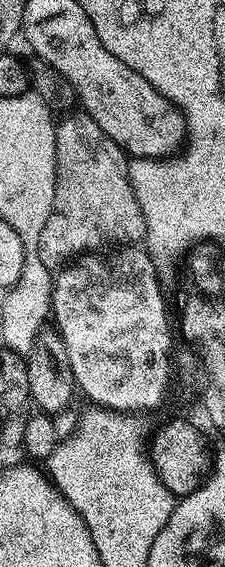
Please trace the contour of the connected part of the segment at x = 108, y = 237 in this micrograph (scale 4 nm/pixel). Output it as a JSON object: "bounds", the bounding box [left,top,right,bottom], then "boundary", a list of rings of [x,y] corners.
{"bounds":[37,113,145,273],"boundary":[[[69,113],[62,119],[65,120],[57,123],[55,141],[55,201],[37,242],[39,261],[50,273],[86,253],[124,249],[140,244],[145,238],[143,209],[139,209],[131,189],[130,160],[123,148],[115,145],[89,115]]]}

